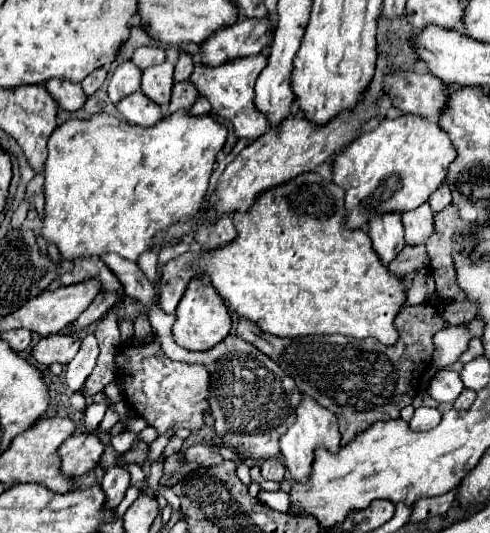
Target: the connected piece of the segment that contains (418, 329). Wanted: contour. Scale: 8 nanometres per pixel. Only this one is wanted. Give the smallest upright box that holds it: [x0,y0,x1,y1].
[236,302,446,444]

